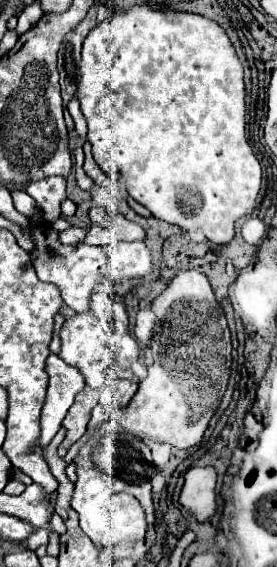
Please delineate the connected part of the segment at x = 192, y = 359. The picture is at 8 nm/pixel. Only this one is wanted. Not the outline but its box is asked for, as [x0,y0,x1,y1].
[115,271,231,449]

